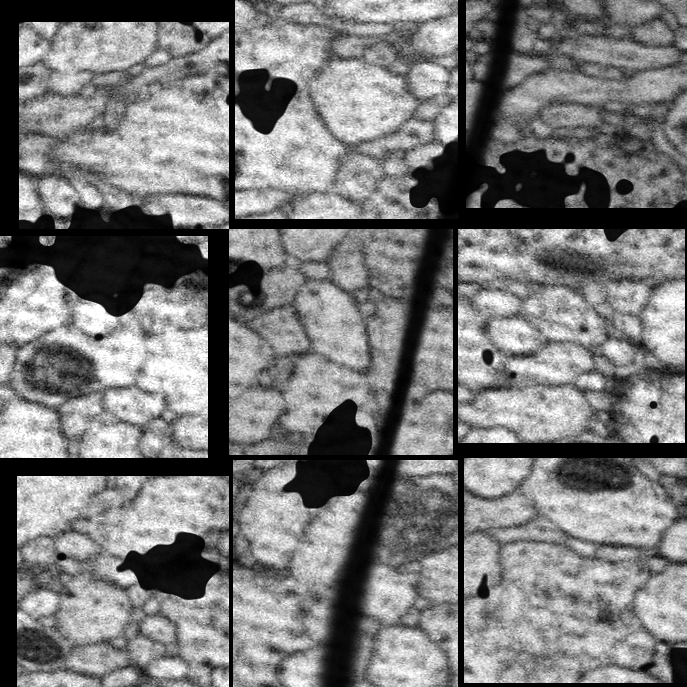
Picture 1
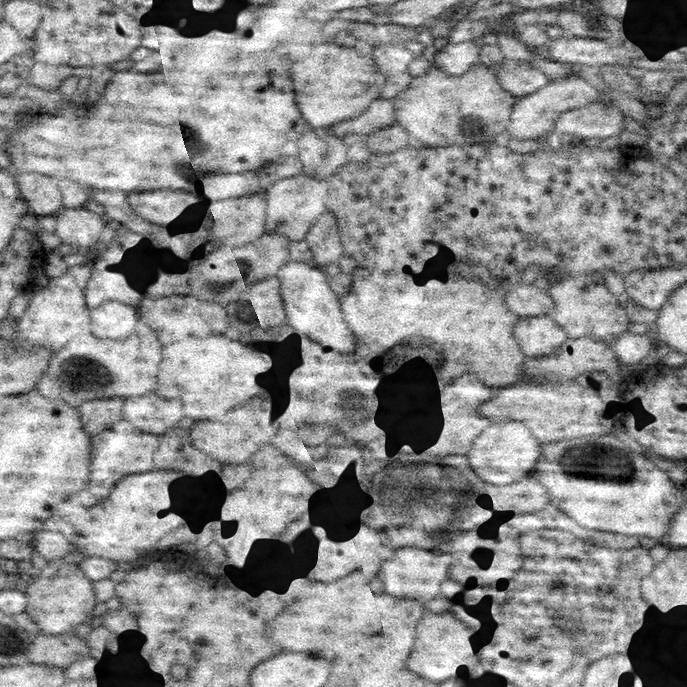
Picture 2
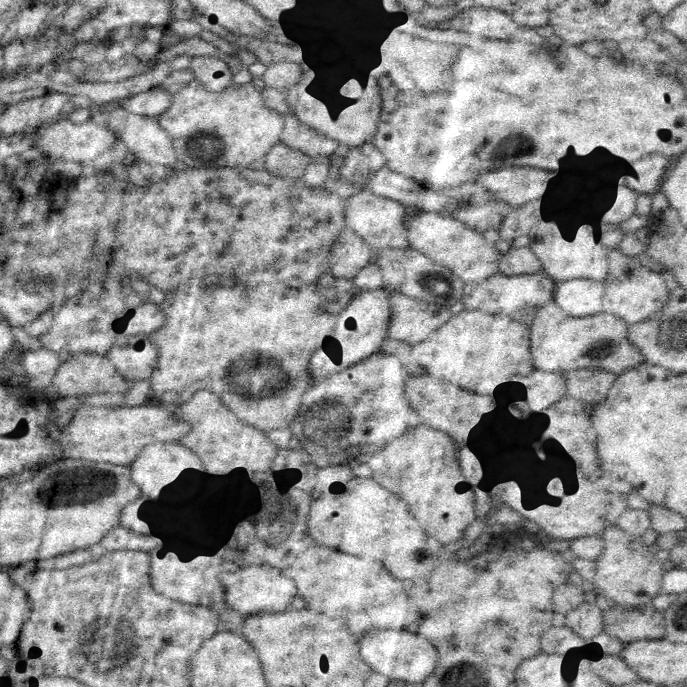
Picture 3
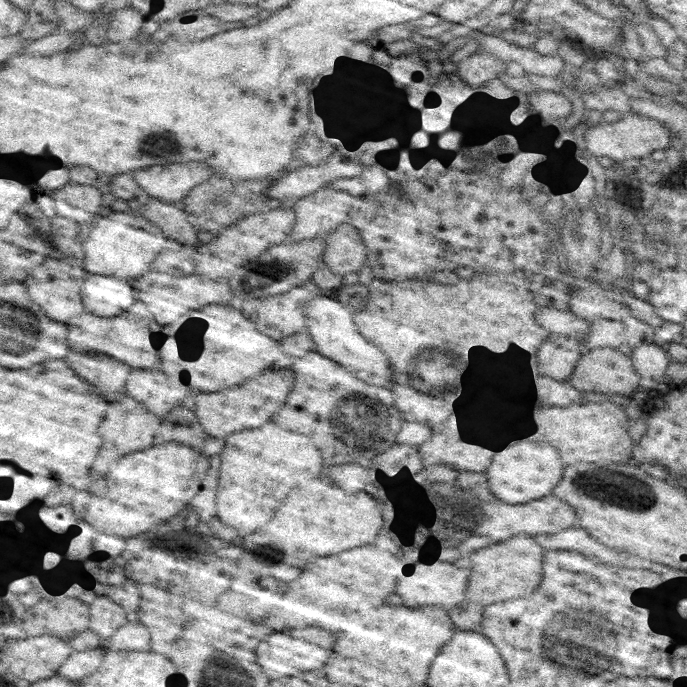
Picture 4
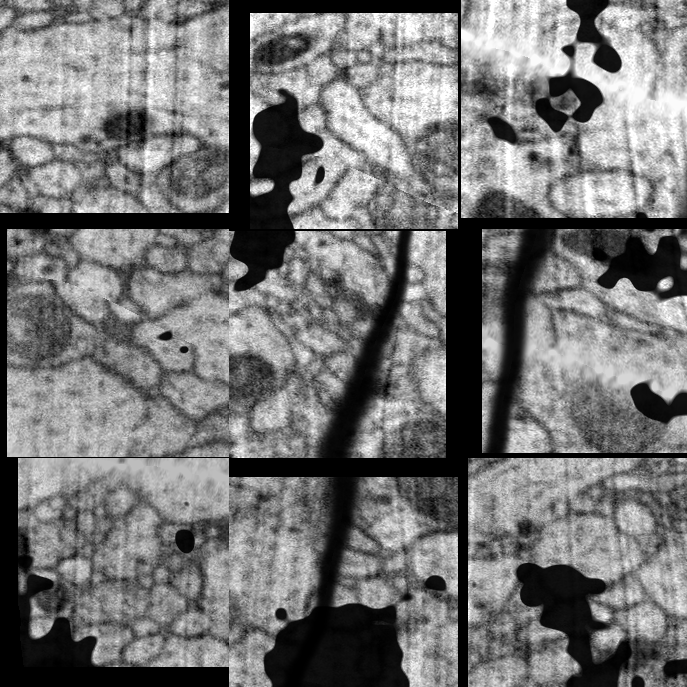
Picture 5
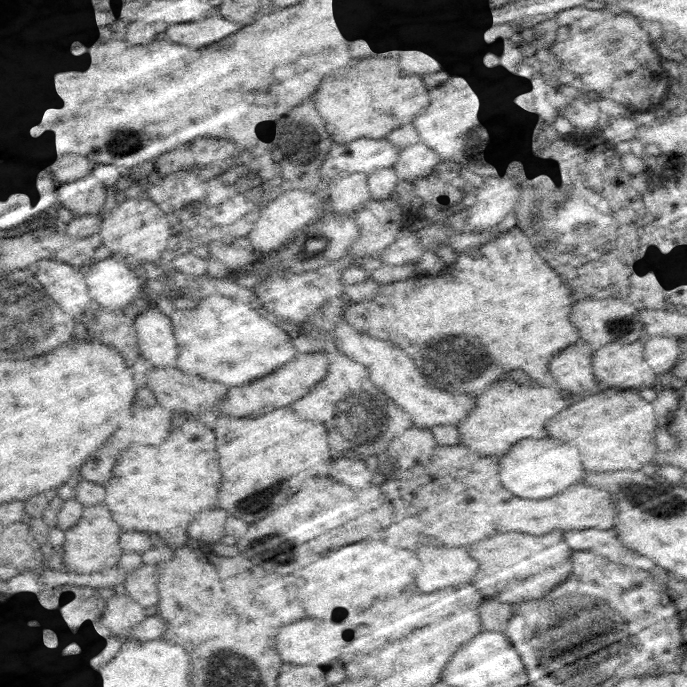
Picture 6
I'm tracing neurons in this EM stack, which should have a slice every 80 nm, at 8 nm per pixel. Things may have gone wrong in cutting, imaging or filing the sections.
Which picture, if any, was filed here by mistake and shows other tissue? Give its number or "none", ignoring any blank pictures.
none

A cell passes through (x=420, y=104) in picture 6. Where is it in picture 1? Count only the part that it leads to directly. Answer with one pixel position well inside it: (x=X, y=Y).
(x=360, y=100)

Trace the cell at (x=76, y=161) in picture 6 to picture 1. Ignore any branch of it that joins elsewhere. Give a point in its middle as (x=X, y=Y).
(x=60, y=200)

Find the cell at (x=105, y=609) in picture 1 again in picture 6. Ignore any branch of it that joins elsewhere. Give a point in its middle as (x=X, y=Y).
(x=93, y=545)

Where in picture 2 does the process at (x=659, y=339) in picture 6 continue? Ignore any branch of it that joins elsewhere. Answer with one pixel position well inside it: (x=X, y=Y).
(x=632, y=349)

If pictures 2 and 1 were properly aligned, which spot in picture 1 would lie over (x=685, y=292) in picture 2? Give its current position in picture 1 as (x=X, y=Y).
(x=673, y=293)

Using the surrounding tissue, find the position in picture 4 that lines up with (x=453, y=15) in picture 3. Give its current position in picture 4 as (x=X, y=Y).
(x=233, y=15)

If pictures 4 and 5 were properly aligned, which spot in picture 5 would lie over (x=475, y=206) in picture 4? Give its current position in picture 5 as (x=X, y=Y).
(x=235, y=437)

